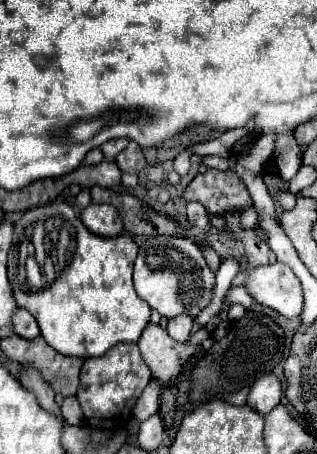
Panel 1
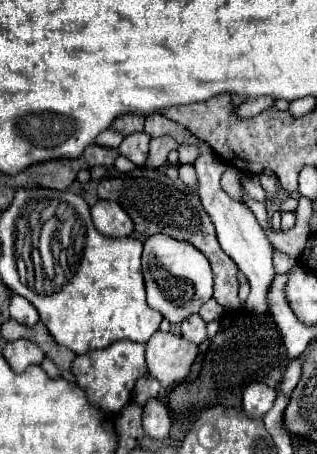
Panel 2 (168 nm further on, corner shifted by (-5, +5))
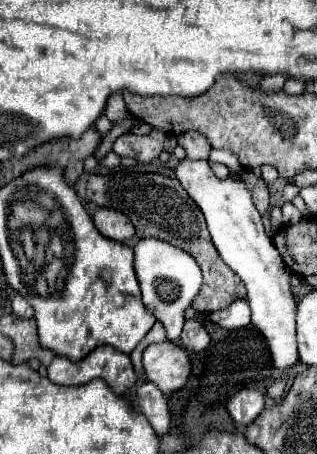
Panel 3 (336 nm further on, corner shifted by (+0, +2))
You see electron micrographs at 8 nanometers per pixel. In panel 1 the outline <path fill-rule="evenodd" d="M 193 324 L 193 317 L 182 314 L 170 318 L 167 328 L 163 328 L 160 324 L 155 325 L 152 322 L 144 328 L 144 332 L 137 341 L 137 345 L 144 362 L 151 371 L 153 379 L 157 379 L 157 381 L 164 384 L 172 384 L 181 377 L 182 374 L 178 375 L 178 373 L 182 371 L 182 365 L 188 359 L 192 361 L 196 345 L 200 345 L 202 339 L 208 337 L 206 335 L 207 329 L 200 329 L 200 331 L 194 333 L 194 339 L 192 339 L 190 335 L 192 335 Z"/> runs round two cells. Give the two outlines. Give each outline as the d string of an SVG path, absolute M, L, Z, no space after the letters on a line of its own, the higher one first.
M185 314L172 317L168 321L167 333L173 337L174 341L189 342L189 339L192 338L190 335L192 335L193 324L194 318Z
M150 323L144 328L144 332L137 341L144 362L148 365L153 379L164 384L172 384L182 374L182 365L194 358L196 345L202 343L207 329L200 329L194 333L194 339L189 342L179 343L167 333L167 328L160 324Z

